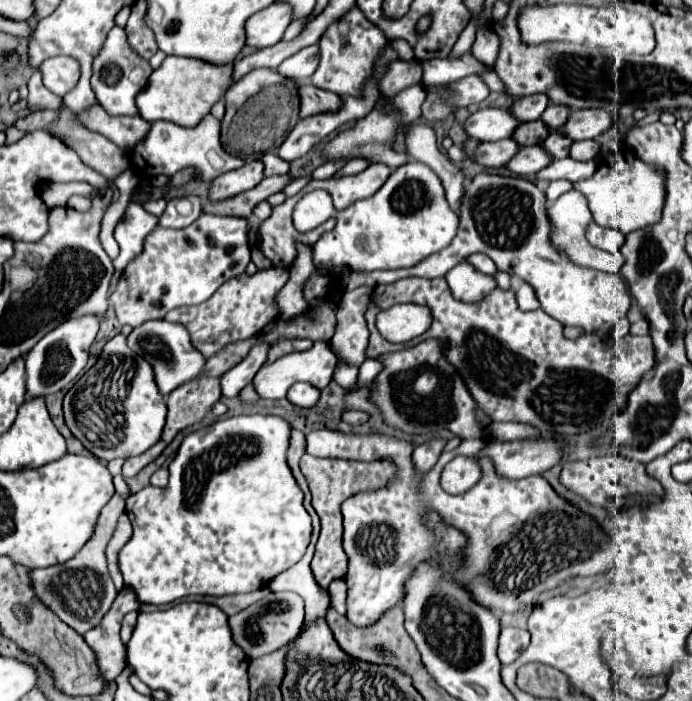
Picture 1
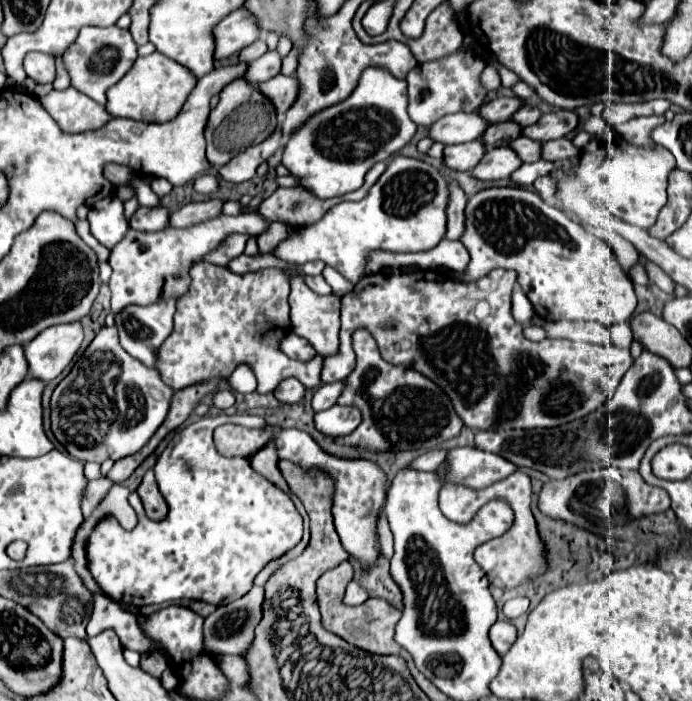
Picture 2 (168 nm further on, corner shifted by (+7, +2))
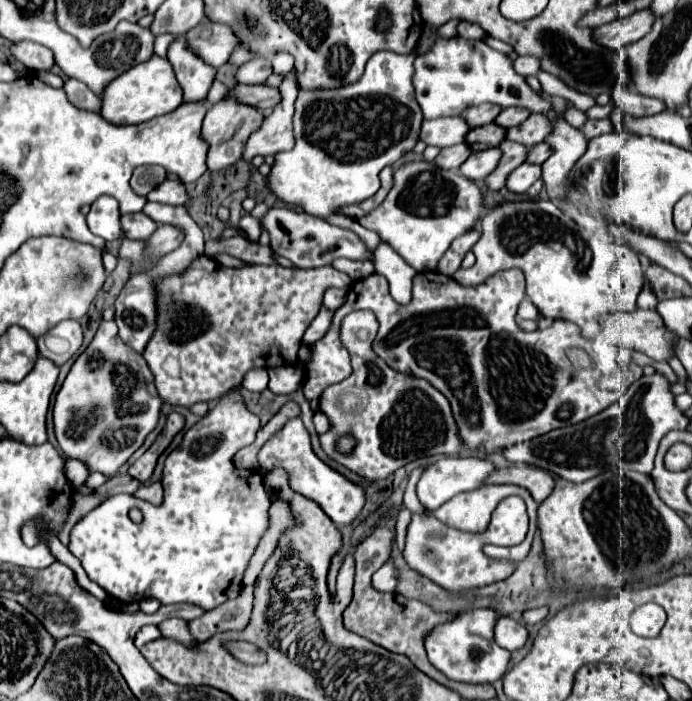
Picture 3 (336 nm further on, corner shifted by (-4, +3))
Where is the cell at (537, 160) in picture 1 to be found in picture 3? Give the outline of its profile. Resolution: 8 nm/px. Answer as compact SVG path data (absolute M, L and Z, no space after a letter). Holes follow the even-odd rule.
M492 147L488 151L476 151L470 155L466 163L462 163L460 173L472 181L480 181L486 179L490 173L494 173L500 161L502 161L502 151L498 147Z

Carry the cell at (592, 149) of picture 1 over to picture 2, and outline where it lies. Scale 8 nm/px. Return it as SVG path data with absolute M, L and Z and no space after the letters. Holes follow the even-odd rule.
M557 138L557 140L549 140L543 144L541 148L541 158L555 162L555 160L565 160L569 156L579 154L579 150L573 146L573 142L569 138Z

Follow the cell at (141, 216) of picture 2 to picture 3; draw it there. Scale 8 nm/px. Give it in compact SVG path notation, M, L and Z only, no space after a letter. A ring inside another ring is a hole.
M132 213L132 215L122 215L122 229L124 237L128 239L148 239L156 231L156 221L150 219L146 213Z

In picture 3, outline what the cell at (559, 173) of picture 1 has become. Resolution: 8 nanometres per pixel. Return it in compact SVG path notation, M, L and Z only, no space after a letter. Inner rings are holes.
M522 163L518 169L514 169L506 181L506 187L514 193L526 193L538 179L542 177L542 167L532 163Z

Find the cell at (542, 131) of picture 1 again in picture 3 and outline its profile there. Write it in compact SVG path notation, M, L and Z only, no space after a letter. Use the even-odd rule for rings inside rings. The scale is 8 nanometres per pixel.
M492 123L492 125L484 125L484 127L476 127L468 133L468 139L466 143L476 151L482 151L482 149L488 149L488 147L498 147L502 141L506 139L506 129Z

